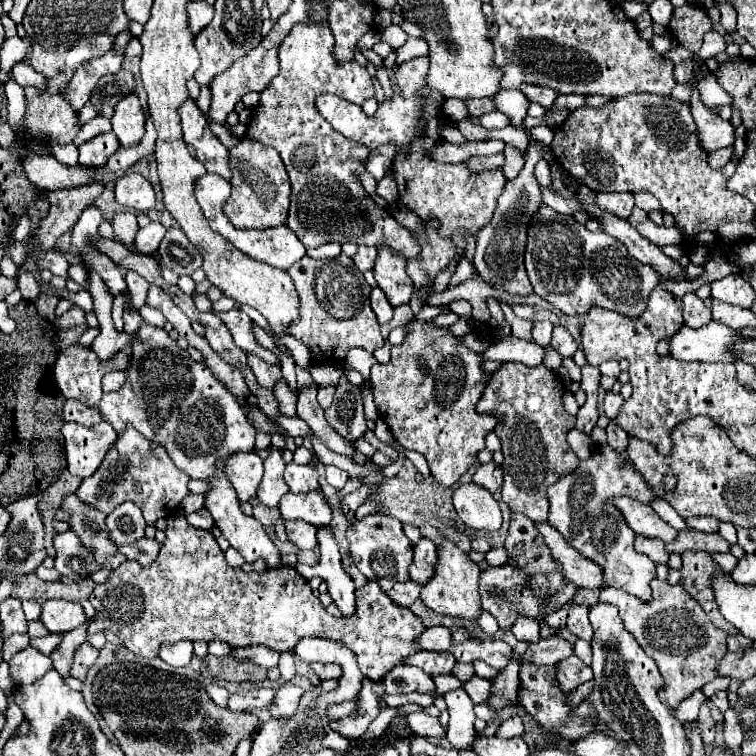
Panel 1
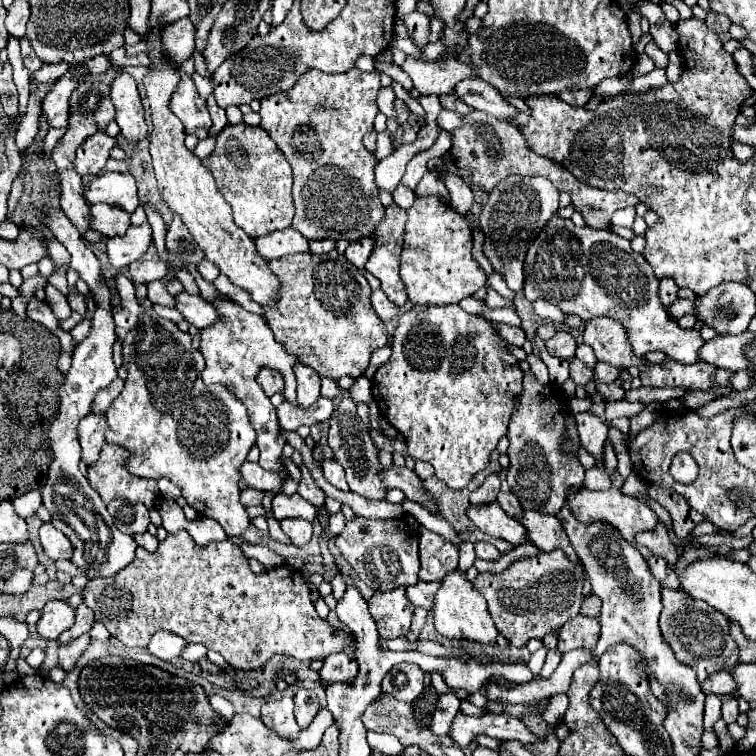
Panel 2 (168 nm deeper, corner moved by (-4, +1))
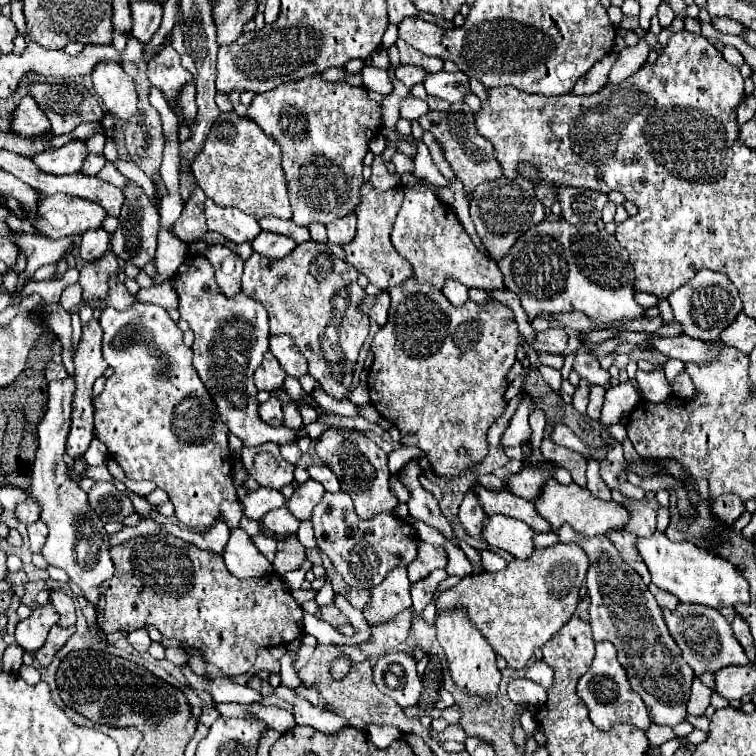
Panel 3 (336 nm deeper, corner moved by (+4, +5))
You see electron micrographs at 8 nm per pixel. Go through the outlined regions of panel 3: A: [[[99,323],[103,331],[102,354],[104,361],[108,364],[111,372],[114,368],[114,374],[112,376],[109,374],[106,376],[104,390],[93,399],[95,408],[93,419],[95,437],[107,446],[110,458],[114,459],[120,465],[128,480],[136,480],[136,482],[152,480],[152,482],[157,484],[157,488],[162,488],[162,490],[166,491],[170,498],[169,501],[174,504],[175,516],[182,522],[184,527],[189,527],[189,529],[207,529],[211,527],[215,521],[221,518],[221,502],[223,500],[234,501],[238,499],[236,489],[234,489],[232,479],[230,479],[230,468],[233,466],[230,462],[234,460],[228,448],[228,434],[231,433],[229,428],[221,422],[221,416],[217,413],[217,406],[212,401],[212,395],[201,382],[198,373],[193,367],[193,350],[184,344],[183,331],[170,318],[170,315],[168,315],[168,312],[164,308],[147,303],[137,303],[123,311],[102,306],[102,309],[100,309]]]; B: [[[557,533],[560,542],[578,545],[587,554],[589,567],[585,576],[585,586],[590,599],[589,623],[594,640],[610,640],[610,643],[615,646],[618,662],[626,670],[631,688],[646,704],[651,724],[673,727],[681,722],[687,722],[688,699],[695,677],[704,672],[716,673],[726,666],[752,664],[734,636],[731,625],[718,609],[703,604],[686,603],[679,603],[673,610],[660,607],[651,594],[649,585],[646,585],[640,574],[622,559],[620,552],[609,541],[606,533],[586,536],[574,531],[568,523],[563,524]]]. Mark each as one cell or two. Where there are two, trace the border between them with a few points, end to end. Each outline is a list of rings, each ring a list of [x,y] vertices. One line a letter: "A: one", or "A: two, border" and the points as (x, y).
A: one
B: two, border (661, 607), (661, 617), (668, 632), (680, 650), (681, 658), (695, 676)

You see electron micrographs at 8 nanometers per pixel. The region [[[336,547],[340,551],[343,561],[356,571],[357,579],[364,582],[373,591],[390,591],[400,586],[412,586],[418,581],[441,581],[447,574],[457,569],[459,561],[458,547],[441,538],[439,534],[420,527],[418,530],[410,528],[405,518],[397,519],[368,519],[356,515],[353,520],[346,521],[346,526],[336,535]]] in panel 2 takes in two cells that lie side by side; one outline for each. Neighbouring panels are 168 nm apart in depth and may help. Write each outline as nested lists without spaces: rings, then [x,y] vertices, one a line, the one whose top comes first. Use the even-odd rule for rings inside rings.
[[[356,515],[353,520],[346,521],[335,541],[343,561],[352,566],[357,579],[373,591],[390,591],[419,581],[419,531],[410,528],[405,518],[384,520]]]
[[[420,527],[419,531],[419,581],[441,581],[457,569],[458,547],[441,538],[439,534]]]

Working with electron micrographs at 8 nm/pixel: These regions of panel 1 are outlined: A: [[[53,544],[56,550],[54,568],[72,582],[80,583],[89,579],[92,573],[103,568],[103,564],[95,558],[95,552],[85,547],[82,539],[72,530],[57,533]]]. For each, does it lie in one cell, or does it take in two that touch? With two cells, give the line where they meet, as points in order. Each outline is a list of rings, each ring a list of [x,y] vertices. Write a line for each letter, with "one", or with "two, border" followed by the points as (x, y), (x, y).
A: one

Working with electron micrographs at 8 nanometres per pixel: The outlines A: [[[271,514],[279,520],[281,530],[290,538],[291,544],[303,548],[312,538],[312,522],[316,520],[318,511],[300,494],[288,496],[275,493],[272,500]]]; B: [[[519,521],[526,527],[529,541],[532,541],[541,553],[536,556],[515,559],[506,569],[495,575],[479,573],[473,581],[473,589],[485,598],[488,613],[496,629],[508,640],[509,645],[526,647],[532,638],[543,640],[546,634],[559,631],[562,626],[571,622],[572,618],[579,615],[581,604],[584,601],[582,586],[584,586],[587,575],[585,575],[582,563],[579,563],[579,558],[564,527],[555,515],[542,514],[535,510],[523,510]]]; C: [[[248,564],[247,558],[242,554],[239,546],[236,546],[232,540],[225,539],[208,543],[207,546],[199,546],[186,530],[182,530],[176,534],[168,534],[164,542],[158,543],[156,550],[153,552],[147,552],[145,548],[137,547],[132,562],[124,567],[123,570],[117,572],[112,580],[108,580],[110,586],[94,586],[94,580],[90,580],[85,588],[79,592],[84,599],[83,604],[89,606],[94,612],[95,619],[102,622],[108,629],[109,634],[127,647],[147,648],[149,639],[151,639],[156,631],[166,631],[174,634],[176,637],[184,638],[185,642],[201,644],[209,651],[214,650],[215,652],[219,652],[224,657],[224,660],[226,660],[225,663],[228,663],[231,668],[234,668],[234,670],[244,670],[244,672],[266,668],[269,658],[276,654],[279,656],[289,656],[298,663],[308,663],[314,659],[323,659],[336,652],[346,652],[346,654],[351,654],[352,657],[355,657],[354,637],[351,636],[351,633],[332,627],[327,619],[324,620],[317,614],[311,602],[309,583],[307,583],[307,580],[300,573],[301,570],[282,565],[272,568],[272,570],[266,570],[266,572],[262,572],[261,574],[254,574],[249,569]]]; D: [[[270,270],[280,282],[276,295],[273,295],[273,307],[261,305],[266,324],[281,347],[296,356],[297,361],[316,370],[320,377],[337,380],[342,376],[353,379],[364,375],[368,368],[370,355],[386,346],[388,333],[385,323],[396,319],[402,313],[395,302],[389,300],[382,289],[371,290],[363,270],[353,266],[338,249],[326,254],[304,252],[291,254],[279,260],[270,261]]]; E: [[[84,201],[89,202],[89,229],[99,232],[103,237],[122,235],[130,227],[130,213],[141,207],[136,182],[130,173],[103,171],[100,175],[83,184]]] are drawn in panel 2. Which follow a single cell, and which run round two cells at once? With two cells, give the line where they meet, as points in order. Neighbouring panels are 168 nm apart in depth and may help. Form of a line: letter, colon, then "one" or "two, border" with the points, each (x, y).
A: two, border (279, 520), (285, 517), (299, 516), (311, 523)
B: two, border (541, 551), (559, 548), (578, 563)
C: one
D: two, border (372, 290), (369, 295), (371, 307), (384, 323)
E: two, border (89, 204), (102, 202), (115, 205), (129, 213)

